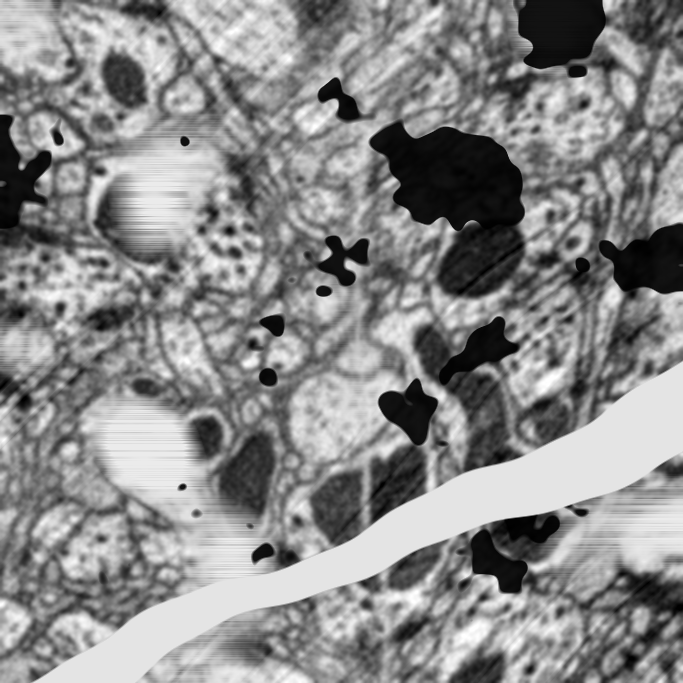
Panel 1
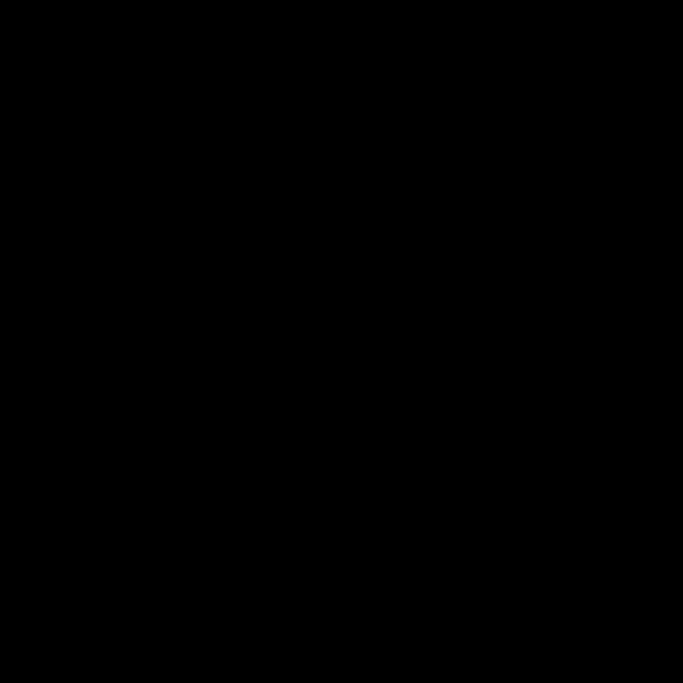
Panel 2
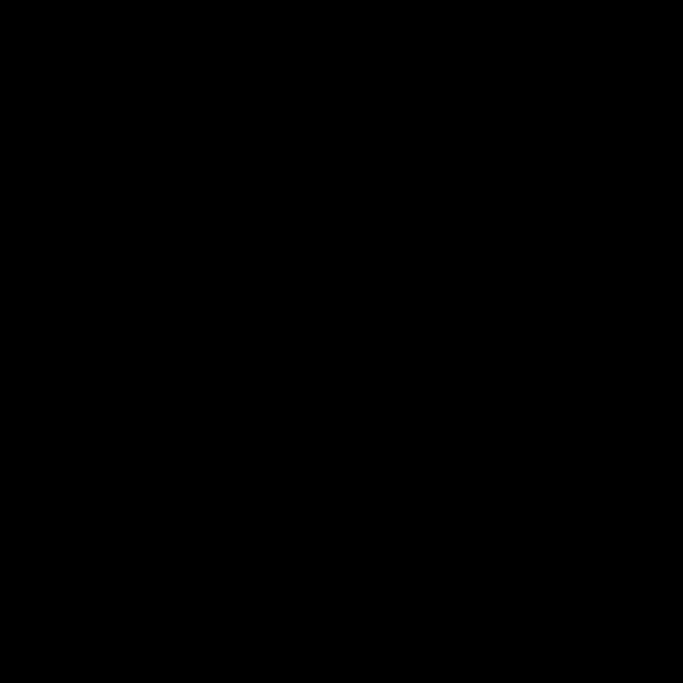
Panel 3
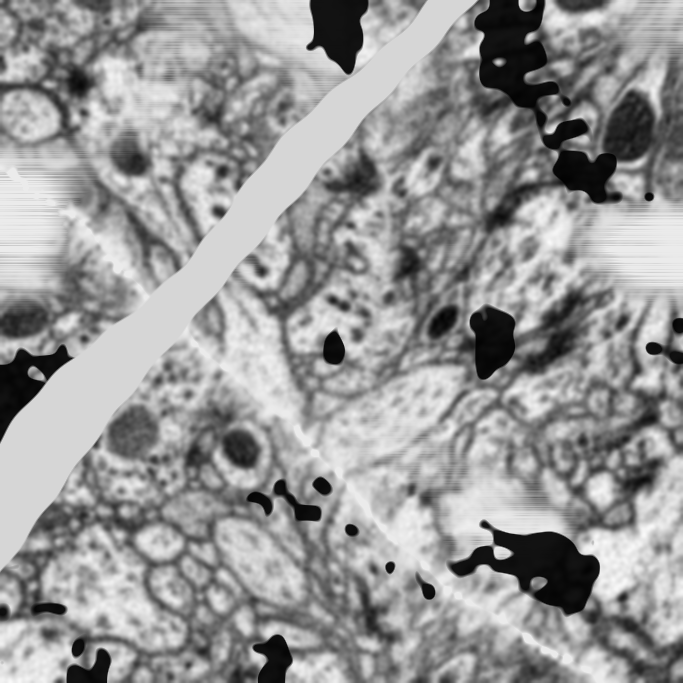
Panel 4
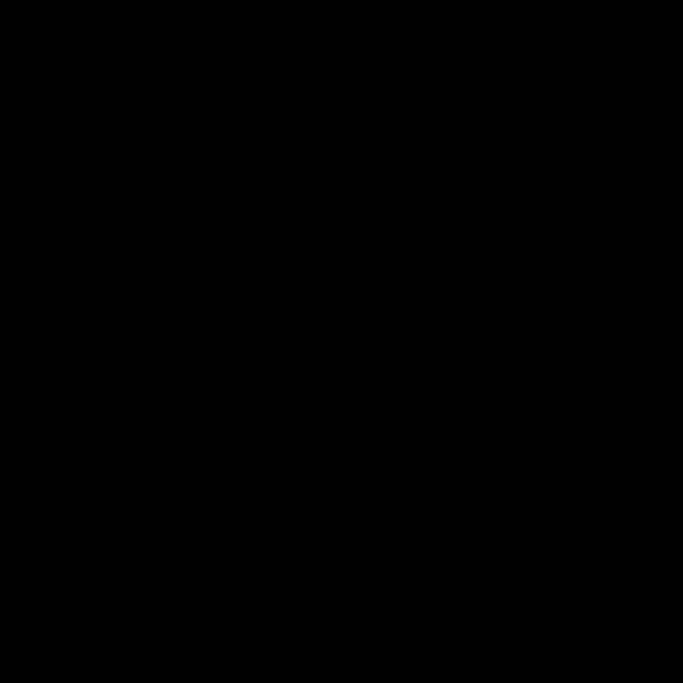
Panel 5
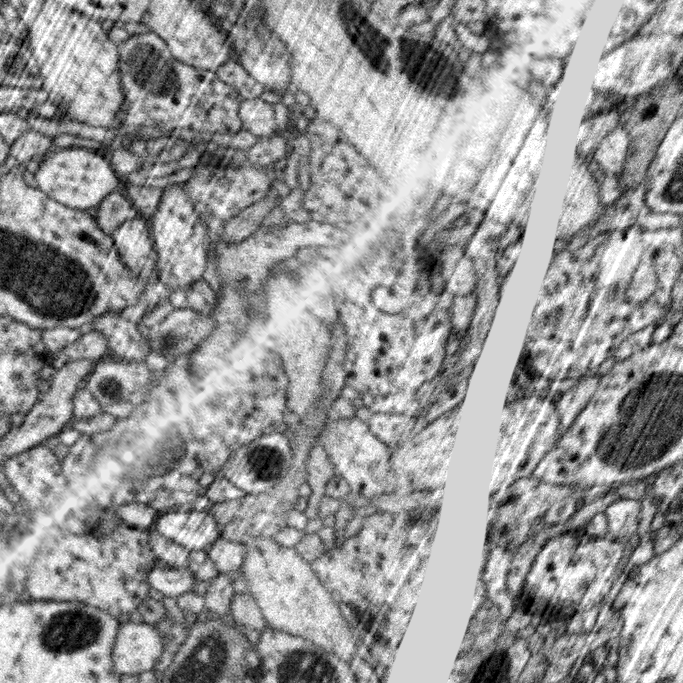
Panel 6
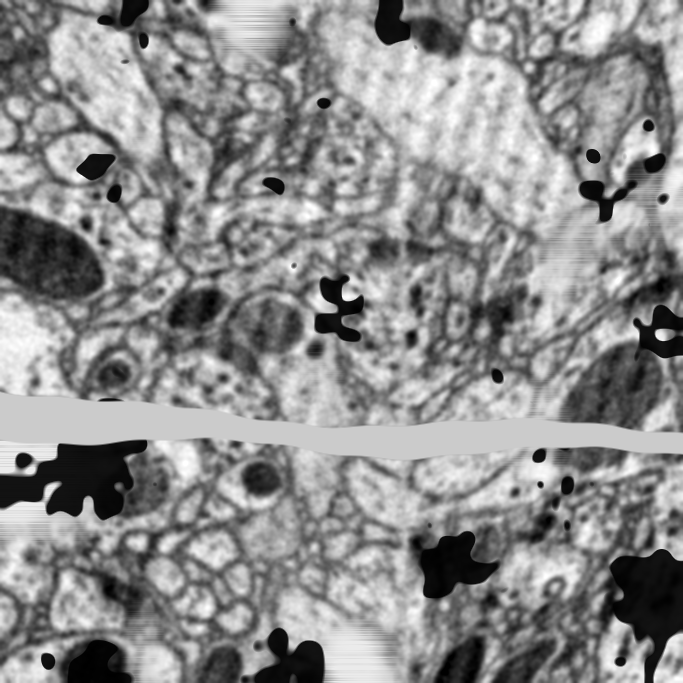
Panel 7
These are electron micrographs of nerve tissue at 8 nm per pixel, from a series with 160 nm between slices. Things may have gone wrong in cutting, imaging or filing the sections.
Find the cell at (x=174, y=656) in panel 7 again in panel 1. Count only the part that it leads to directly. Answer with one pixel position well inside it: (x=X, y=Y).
(x=6, y=621)

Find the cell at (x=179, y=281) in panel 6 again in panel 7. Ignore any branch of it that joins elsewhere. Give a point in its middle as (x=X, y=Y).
(x=199, y=220)

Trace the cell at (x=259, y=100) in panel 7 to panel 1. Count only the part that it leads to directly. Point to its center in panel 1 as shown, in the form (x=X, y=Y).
(x=185, y=97)

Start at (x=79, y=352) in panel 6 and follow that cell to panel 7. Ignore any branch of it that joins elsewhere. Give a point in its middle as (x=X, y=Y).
(x=153, y=297)

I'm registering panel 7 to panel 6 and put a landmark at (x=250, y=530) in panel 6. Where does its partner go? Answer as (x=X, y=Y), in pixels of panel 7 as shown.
(x=248, y=552)

